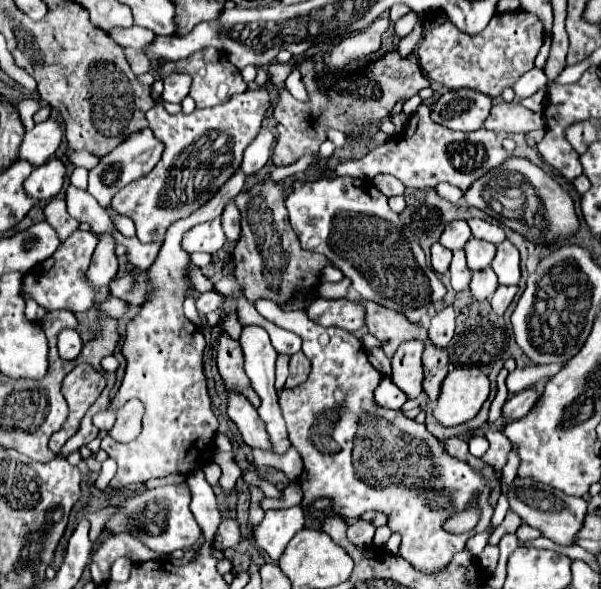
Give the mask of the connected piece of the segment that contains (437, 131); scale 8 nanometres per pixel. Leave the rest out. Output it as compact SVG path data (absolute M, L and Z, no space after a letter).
M419 106L417 112L409 118L403 134L393 136L381 146L375 146L361 160L341 162L333 172L333 176L357 176L357 178L375 178L377 174L391 174L399 178L409 188L435 188L441 182L449 182L461 190L467 190L479 176L491 172L491 168L499 168L503 160L509 160L509 154L501 146L495 132L485 128L475 132L453 132L445 126L431 122L429 118L431 106Z

